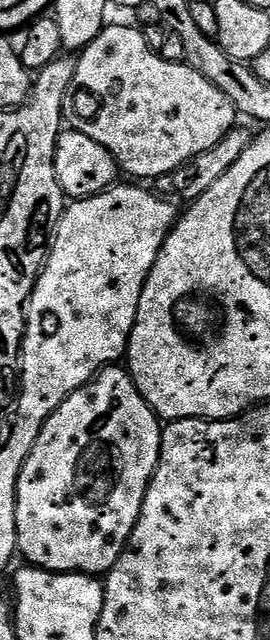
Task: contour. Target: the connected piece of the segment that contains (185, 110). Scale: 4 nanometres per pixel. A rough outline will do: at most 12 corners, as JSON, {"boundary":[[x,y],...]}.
{"boundary":[[106,26],[68,94],[87,133],[137,181],[219,145],[233,102],[144,30]]}

